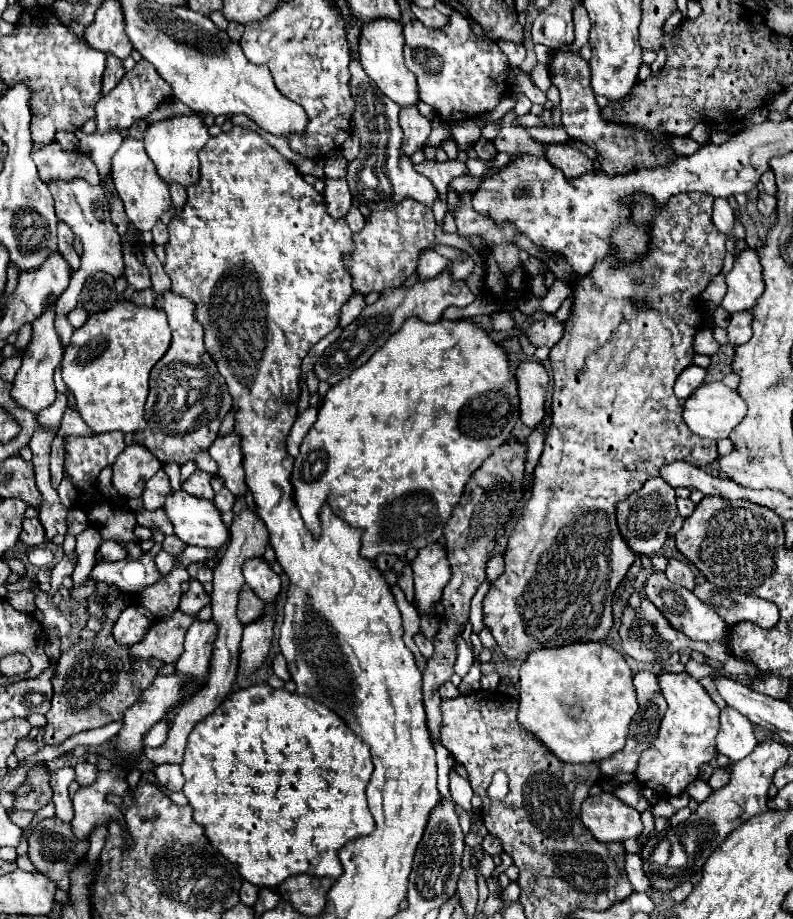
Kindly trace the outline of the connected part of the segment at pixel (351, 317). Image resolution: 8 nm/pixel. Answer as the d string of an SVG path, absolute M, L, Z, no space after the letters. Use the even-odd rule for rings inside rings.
M352 294L352 298L350 298L350 300L346 302L346 306L342 308L340 326L346 328L350 322L354 322L364 308L366 308L366 296L364 296L364 294Z

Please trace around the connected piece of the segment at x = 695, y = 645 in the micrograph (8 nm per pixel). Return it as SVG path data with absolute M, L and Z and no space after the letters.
M642 598L642 604L640 604L640 610L634 610L630 606L624 608L624 614L622 614L622 626L620 626L620 638L622 638L622 648L624 652L634 658L636 662L652 662L654 658L664 658L668 660L670 654L674 654L676 650L680 648L692 648L692 650L698 650L698 652L704 652L710 660L714 662L726 662L730 658L730 652L728 648L722 644L722 642L696 642L696 640L690 640L686 634L674 630L666 618L662 616L662 612L652 604L648 602L646 598Z

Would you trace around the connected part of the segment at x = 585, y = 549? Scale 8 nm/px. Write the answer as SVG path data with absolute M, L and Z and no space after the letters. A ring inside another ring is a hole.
M690 192L690 194L676 194L672 196L664 206L658 206L652 196L648 194L634 194L632 196L632 224L634 226L646 226L650 228L650 244L648 252L640 262L616 262L614 254L608 254L600 266L594 266L584 278L578 276L578 280L572 284L572 314L564 322L564 338L556 346L550 348L550 364L552 364L552 378L554 378L554 394L552 394L552 422L548 430L548 438L544 444L544 452L540 456L540 462L534 470L534 486L532 486L532 498L528 500L522 518L518 520L514 532L510 534L508 548L506 548L506 568L504 574L490 586L486 598L484 598L484 624L490 628L494 640L498 642L502 654L508 660L518 660L538 648L552 648L552 646L566 646L576 642L594 642L604 640L612 628L612 594L618 588L620 580L626 576L628 568L634 564L634 552L628 548L628 544L622 540L618 526L616 526L616 512L614 504L628 498L632 492L640 490L642 484L648 478L656 478L660 466L684 460L698 468L712 464L718 458L716 442L708 442L696 434L692 434L682 418L682 402L674 396L674 382L680 376L684 368L688 368L696 356L694 352L694 336L704 324L706 312L698 304L702 304L698 298L710 284L710 280L720 274L722 262L724 262L724 234L718 232L718 228L712 224L712 202L714 198L710 194Z

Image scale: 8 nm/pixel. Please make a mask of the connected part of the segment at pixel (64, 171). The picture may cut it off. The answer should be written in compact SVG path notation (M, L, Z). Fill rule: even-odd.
M58 142L34 150L32 160L44 182L52 180L68 182L68 178L84 178L92 182L92 186L100 184L100 174L94 162L88 158L88 154L80 154L80 150L66 152Z

